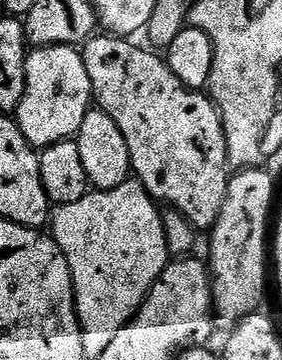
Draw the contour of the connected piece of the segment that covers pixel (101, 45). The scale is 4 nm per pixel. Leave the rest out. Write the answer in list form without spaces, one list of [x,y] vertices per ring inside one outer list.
[[[96,33],[82,44],[81,54],[89,73],[94,102],[98,110],[117,121],[117,129],[121,129],[121,137],[125,137],[129,145],[134,178],[151,194],[152,199],[163,205],[168,203],[196,232],[210,232],[225,205],[229,178],[223,119],[218,107],[202,90],[184,85],[162,54],[143,47],[138,47],[130,38],[110,33]]]

